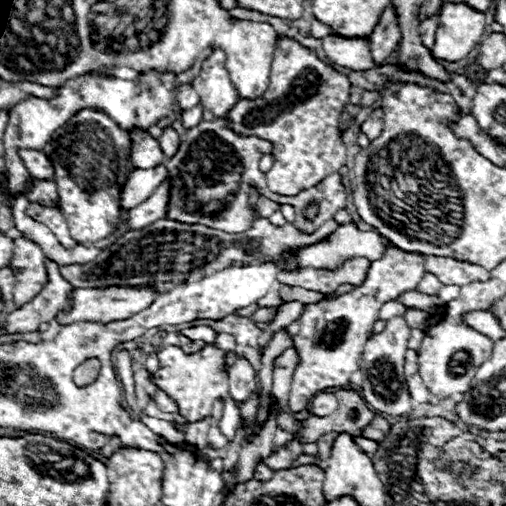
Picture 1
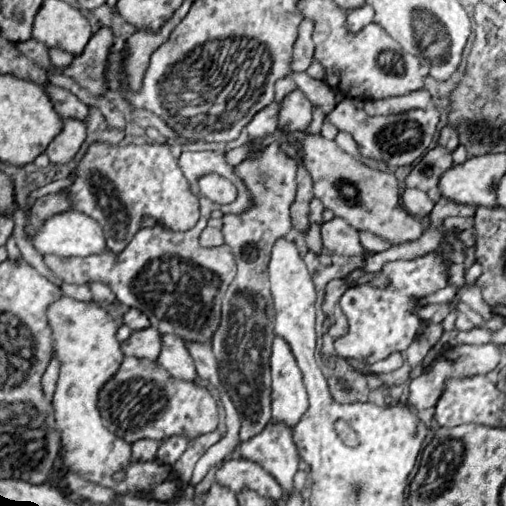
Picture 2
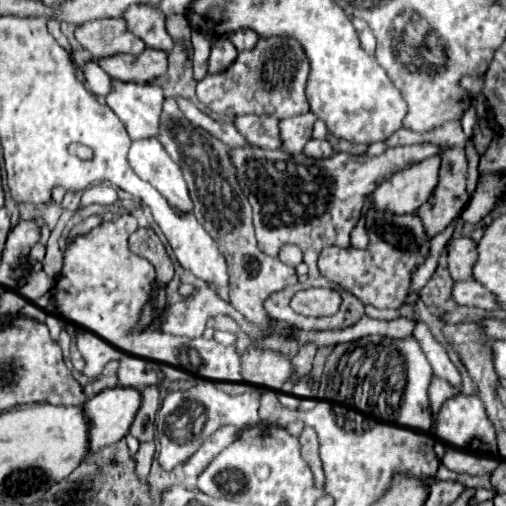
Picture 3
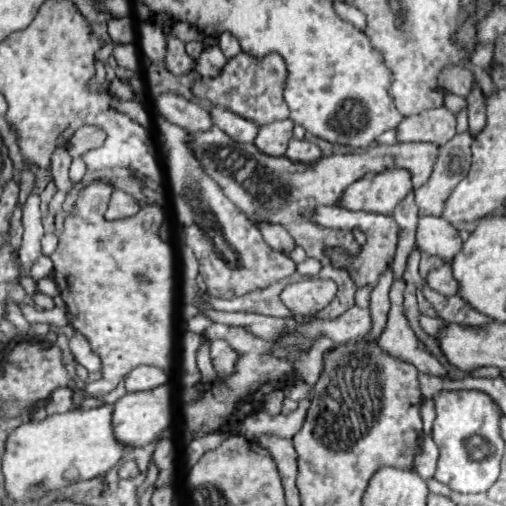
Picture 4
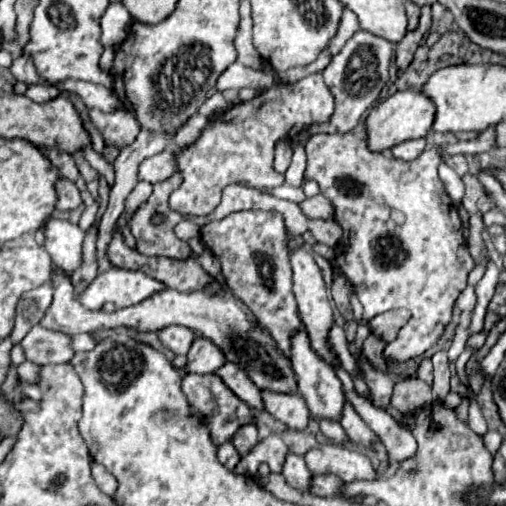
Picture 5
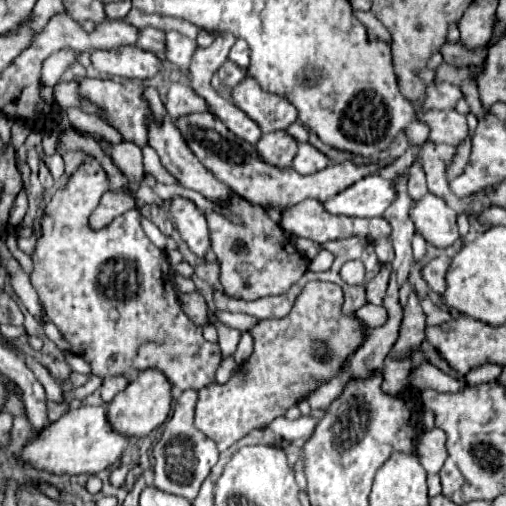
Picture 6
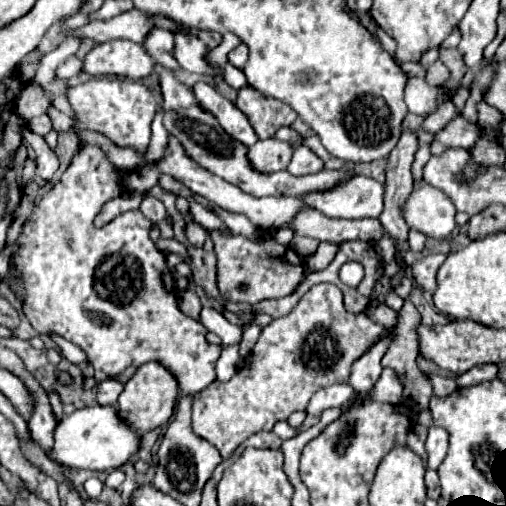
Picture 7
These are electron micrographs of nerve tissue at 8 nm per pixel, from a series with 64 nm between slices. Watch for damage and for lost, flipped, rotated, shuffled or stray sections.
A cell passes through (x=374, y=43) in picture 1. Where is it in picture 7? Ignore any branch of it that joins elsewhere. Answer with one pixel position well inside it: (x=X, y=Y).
(x=424, y=272)

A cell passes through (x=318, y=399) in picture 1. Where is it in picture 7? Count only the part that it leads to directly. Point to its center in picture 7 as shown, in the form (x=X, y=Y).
(x=109, y=392)

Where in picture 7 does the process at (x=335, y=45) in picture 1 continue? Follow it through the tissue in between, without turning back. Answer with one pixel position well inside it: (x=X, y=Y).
(x=428, y=210)

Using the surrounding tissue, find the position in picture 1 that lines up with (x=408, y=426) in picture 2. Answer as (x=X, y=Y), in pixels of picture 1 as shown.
(x=101, y=429)

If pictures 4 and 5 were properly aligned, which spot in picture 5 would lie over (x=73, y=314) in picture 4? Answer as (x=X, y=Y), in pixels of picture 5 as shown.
(x=454, y=226)

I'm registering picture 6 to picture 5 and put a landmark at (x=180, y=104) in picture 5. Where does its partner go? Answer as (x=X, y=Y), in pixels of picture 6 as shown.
(x=352, y=386)

